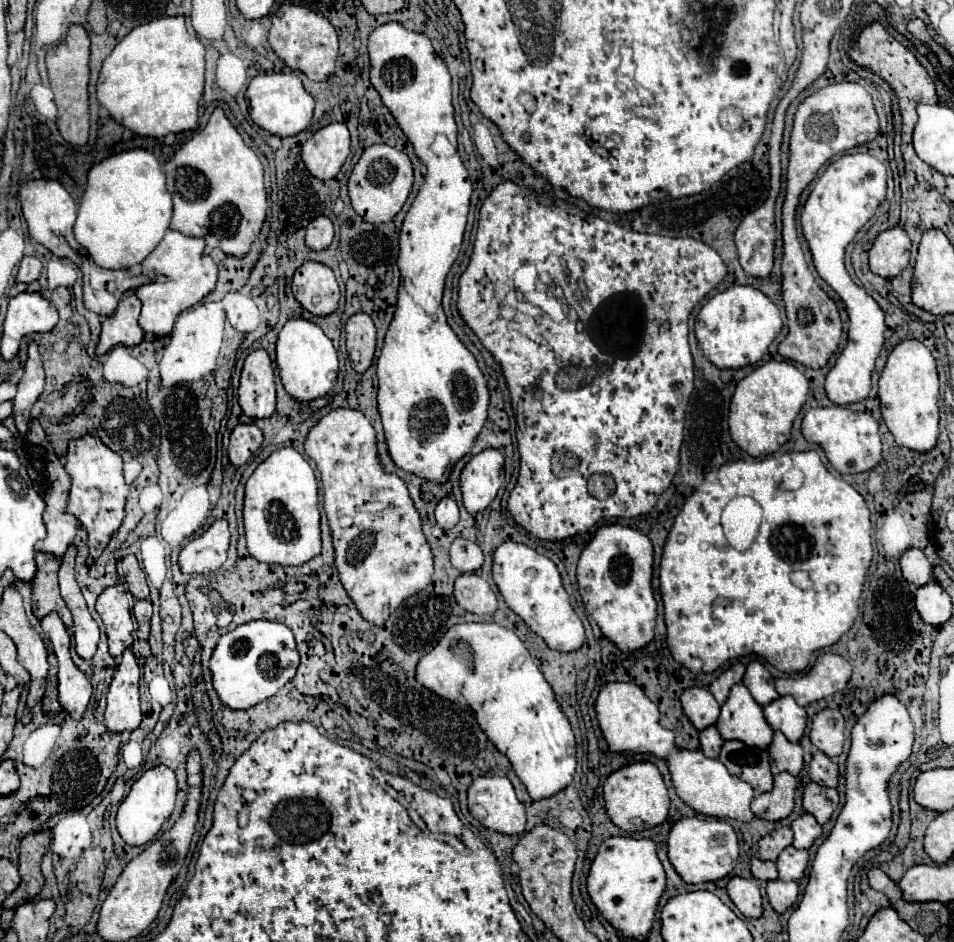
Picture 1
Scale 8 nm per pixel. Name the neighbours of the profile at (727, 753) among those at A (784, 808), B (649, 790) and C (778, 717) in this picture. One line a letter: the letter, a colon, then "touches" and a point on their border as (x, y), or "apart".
A: touches (767, 791)
B: apart
C: apart

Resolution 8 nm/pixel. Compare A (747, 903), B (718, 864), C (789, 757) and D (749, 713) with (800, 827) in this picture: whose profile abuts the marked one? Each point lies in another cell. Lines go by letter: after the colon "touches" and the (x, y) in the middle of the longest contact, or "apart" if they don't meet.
A: apart
B: apart
C: apart
D: apart

